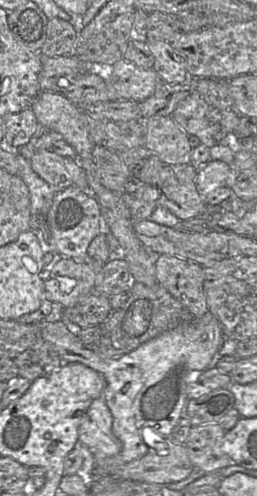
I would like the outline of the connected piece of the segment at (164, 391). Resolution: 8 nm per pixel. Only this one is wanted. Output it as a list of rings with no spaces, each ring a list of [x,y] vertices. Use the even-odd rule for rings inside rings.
[[[209,311],[206,314],[204,314],[202,317],[192,318],[190,321],[184,322],[179,326],[175,327],[174,329],[163,332],[157,337],[141,344],[139,347],[137,347],[133,351],[119,358],[103,358],[100,355],[98,355],[96,352],[94,352],[92,349],[88,348],[85,344],[82,343],[80,338],[76,334],[76,331],[73,329],[73,327],[67,324],[63,319],[55,322],[42,322],[42,338],[45,342],[50,343],[53,346],[53,348],[59,353],[59,355],[61,356],[64,362],[81,362],[86,366],[89,366],[94,370],[100,372],[106,380],[106,387],[104,390],[104,399],[113,415],[113,432],[115,436],[121,441],[122,449],[115,456],[97,457],[95,455],[95,468],[93,469],[93,476],[108,476],[112,471],[116,470],[117,468],[120,468],[121,466],[124,466],[125,464],[133,460],[139,459],[150,452],[159,451],[160,449],[162,449],[162,447],[165,447],[165,444],[164,444],[164,441],[162,441],[162,438],[160,439],[157,438],[157,442],[159,443],[157,444],[156,442],[151,441],[150,438],[148,437],[150,442],[156,444],[156,446],[153,445],[153,447],[150,447],[149,444],[144,439],[143,429],[146,427],[150,427],[150,428],[156,429],[156,431],[162,436],[171,436],[174,427],[176,426],[180,418],[183,415],[185,415],[185,407],[188,402],[188,396],[187,396],[188,384],[193,382],[197,378],[197,376],[204,370],[214,367],[215,362],[219,357],[219,350],[224,340],[226,339],[218,320]]]

